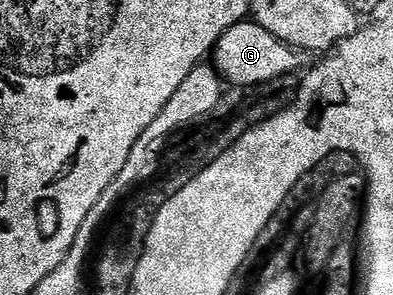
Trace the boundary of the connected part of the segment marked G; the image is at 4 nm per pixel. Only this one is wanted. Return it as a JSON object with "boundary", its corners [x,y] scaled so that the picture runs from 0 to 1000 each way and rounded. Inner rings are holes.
{"boundary":[[[631,61],[585,88],[585,102],[575,102],[565,129],[555,129],[545,166],[547,190],[545,227],[560,247],[562,275],[580,281],[583,271],[601,298],[641,298],[649,285],[682,285],[690,271],[712,278],[723,254],[766,241],[766,180],[697,129],[687,102],[667,102],[667,88]]]}

